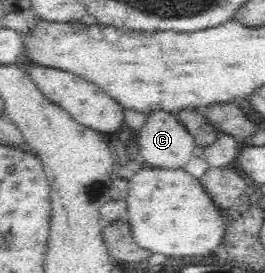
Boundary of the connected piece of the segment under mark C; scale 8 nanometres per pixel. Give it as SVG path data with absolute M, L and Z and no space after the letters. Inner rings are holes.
M156 109L147 115L145 124L137 132L135 157L151 168L161 170L180 170L193 157L194 138L177 118L176 114Z

